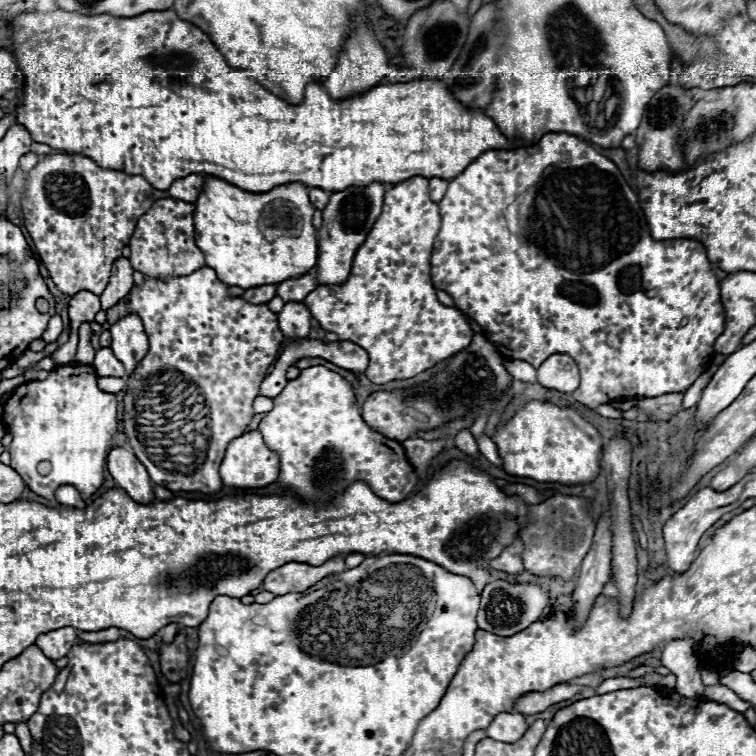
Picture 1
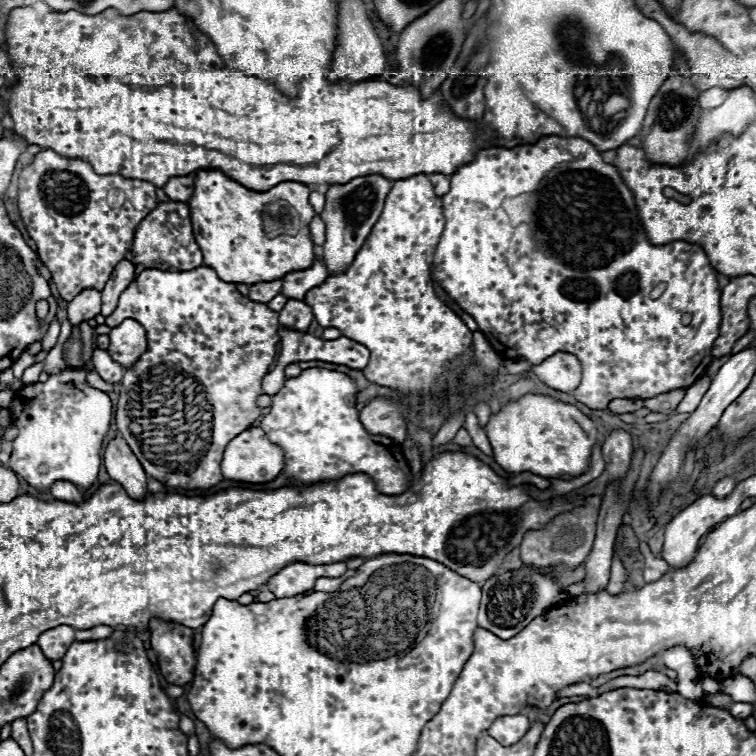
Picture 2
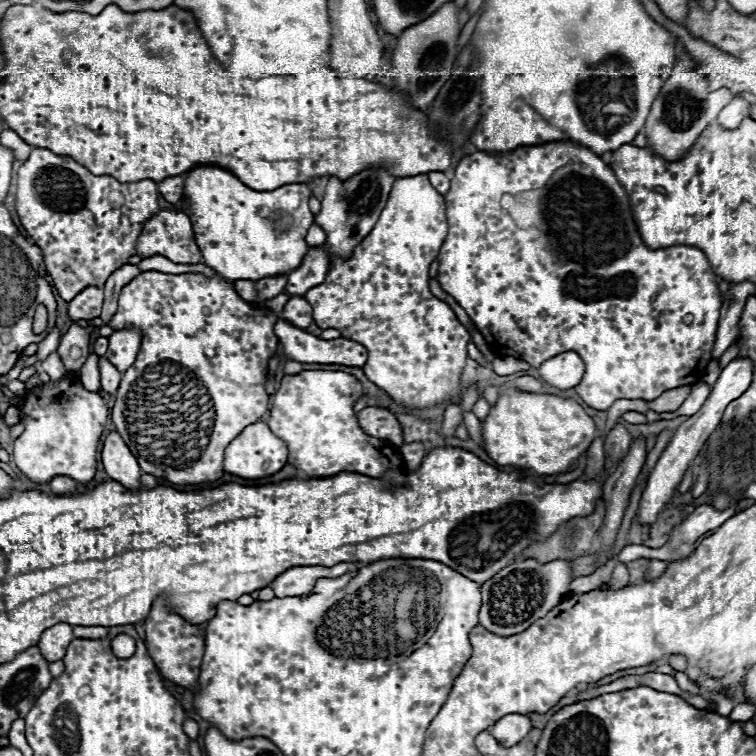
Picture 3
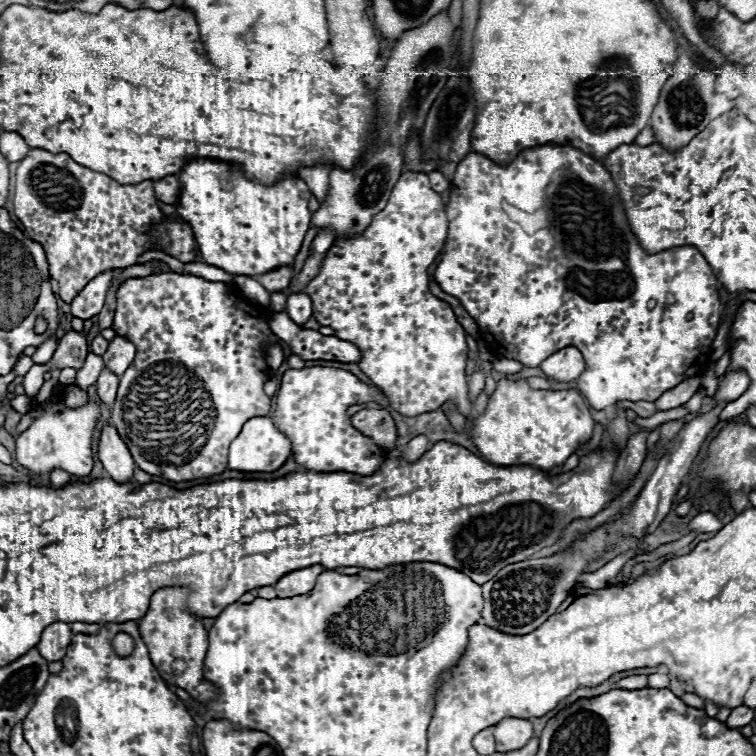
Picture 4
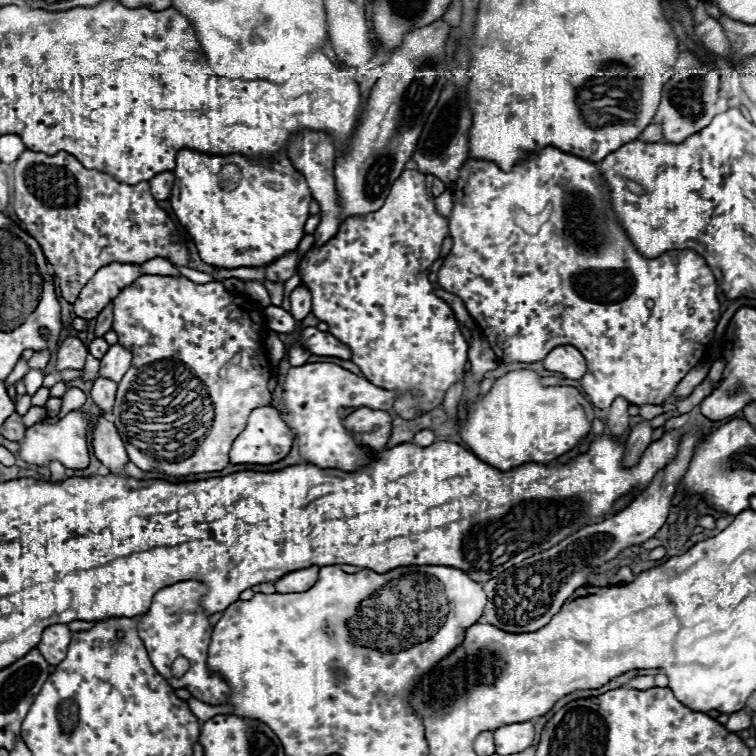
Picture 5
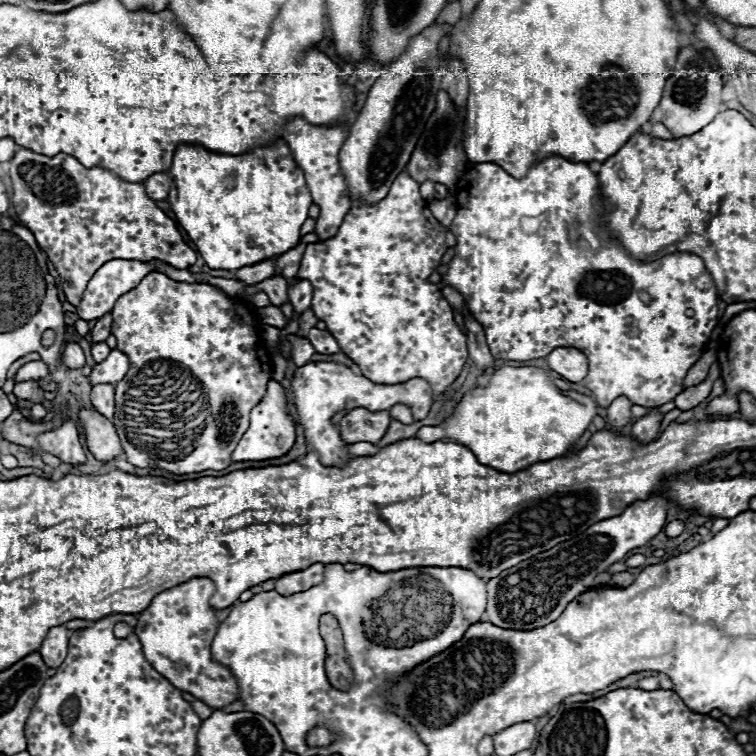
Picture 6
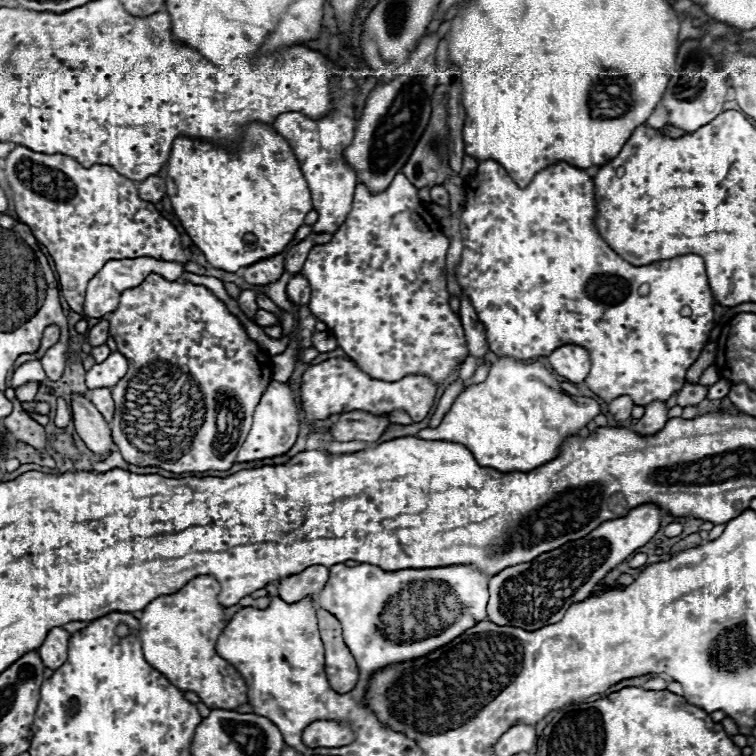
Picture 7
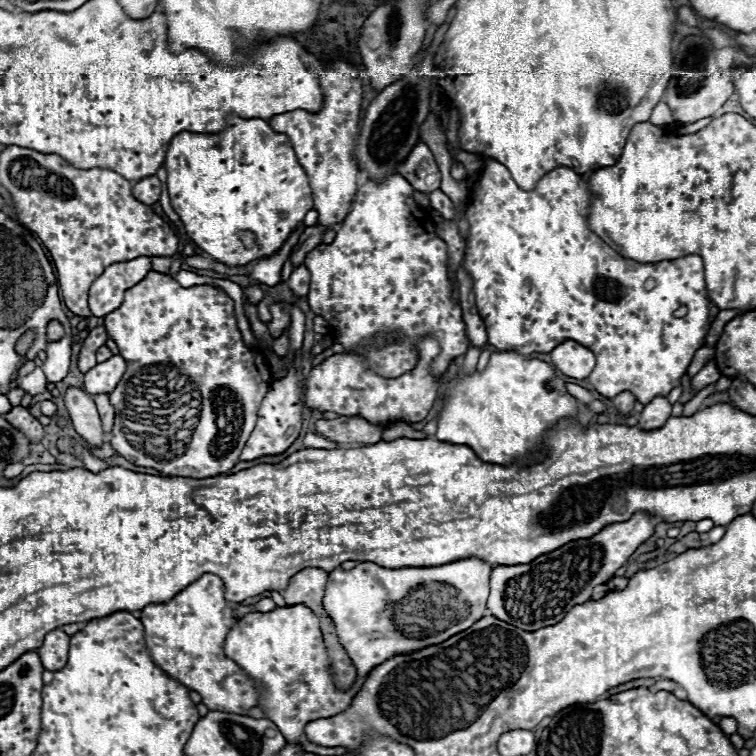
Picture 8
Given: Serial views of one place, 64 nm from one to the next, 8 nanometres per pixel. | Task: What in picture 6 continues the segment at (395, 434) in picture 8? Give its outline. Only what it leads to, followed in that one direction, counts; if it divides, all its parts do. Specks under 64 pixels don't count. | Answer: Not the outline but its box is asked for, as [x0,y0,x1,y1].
[416,366,598,472]

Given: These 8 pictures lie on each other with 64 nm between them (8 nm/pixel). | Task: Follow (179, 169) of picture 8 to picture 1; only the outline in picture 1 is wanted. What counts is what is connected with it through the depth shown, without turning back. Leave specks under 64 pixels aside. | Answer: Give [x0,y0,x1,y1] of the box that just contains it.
[194,176,318,290]

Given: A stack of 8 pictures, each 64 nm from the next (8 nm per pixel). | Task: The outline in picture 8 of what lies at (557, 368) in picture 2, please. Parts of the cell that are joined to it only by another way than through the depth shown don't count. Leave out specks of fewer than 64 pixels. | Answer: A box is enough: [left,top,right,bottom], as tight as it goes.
[552,342,596,380]

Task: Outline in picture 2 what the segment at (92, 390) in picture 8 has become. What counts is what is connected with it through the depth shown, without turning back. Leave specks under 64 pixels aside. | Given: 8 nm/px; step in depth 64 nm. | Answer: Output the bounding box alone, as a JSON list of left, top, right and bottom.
[108,318,146,370]

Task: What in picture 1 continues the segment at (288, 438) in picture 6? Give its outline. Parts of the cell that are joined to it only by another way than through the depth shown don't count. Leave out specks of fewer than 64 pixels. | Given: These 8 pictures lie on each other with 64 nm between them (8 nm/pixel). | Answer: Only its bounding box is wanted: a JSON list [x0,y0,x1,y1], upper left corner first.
[220,430,278,490]

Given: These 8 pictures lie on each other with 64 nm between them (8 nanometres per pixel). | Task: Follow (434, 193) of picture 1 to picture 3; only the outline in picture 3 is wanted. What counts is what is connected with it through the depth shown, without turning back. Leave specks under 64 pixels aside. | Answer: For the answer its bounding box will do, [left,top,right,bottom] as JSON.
[428,172,450,194]

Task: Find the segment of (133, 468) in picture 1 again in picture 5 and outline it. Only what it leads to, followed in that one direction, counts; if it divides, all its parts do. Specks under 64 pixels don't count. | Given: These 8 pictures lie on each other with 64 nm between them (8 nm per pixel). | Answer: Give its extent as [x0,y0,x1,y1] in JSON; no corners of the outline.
[94,418,128,476]

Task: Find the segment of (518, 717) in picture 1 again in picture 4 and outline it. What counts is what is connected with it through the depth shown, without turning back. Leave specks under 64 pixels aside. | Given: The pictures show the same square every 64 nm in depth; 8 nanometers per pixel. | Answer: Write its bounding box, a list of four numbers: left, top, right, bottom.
[492,718,534,752]

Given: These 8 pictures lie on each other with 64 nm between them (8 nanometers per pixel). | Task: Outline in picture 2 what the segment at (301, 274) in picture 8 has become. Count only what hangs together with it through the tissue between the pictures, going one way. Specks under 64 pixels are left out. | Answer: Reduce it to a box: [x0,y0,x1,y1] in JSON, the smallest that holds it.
[280,300,312,332]

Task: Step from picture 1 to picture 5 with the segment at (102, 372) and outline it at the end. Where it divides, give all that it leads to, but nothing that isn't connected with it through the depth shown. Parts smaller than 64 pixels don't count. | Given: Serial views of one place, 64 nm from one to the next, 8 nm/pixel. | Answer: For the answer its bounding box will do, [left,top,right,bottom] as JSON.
[90,378,118,412]

